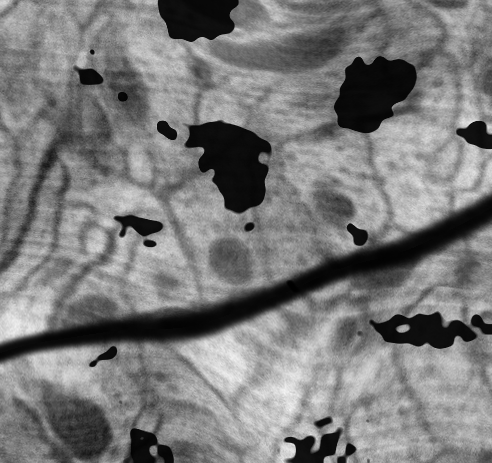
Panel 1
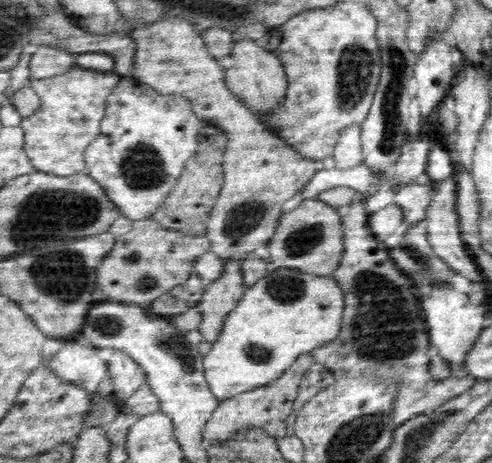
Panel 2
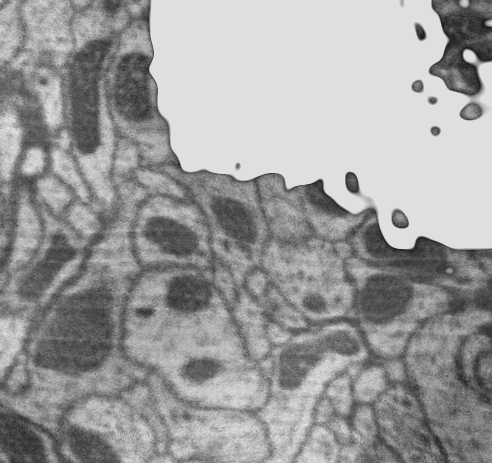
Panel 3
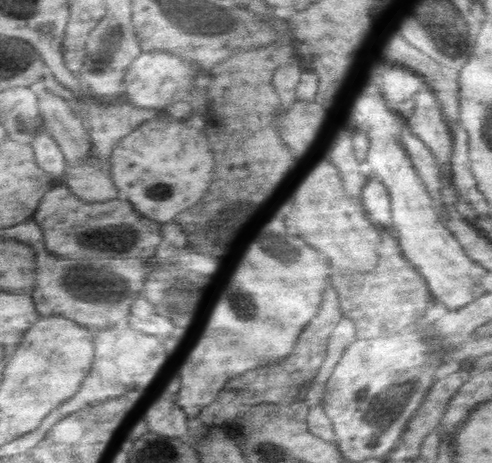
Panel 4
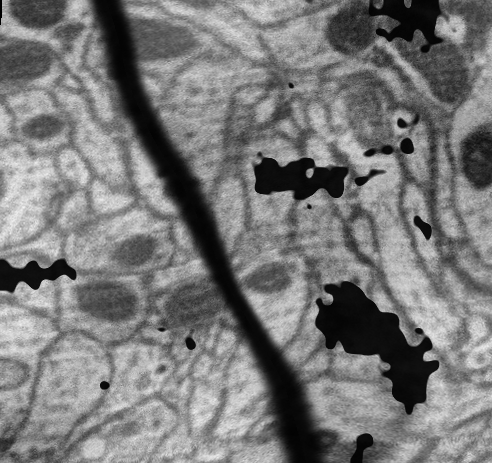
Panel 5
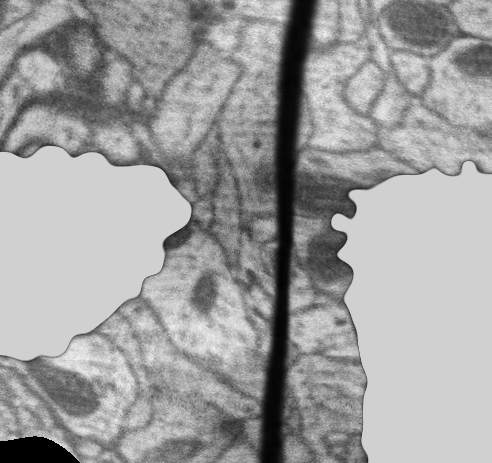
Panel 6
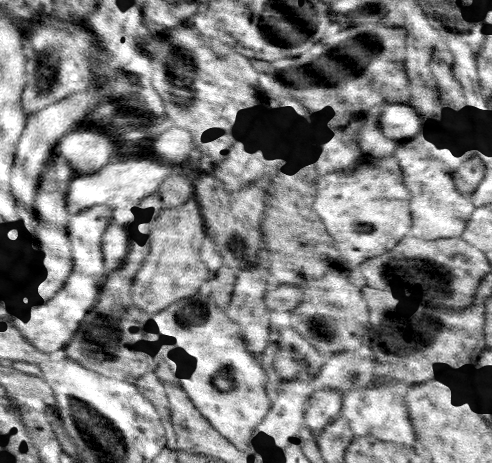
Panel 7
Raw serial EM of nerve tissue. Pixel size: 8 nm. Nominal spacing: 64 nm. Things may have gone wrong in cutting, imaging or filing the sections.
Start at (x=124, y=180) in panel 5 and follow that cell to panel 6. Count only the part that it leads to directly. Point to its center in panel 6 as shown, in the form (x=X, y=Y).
(x=361, y=89)

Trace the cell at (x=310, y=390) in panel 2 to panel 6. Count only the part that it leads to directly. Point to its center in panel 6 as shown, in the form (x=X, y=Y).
(x=112, y=324)

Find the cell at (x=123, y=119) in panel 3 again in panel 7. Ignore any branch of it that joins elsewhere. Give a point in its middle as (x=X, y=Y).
(x=214, y=90)

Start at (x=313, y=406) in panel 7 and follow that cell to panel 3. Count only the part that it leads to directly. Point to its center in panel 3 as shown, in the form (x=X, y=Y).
(x=339, y=393)

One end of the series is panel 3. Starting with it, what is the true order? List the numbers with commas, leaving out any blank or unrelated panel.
3, 2, 1, 7, 6, 4, 5

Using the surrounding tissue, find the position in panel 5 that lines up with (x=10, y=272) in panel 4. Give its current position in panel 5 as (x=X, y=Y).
(x=29, y=296)

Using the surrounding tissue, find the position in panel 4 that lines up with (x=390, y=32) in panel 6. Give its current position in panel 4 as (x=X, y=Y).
(x=32, y=72)

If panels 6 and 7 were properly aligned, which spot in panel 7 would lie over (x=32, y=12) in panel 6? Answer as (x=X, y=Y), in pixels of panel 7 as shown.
(x=94, y=84)

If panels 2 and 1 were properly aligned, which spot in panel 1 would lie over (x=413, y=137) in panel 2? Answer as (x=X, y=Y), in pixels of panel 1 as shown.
(x=77, y=156)

